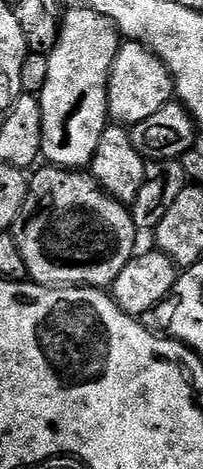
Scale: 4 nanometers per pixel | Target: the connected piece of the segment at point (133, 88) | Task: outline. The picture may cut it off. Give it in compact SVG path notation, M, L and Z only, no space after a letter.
M128 40L120 43L117 59L109 72L109 116L114 123L132 128L147 116L155 116L159 108L174 101L175 87L173 76L162 64L161 59L147 46Z

